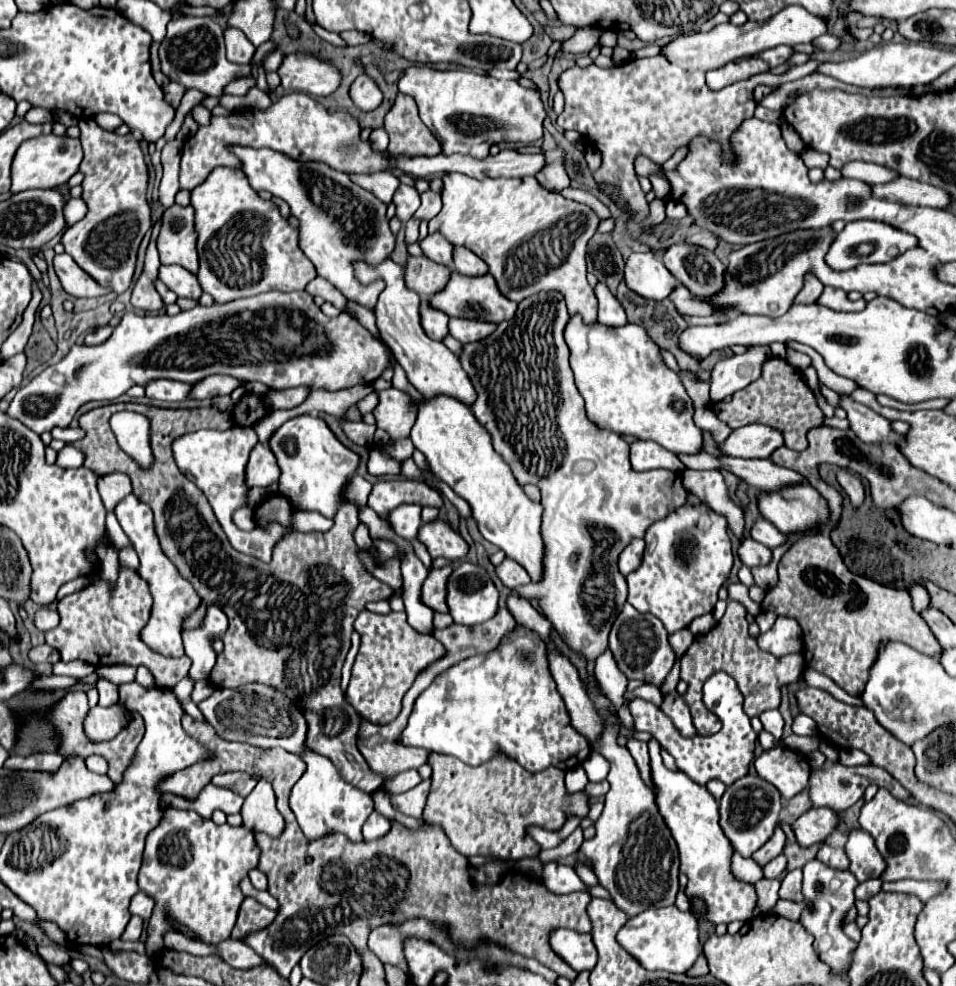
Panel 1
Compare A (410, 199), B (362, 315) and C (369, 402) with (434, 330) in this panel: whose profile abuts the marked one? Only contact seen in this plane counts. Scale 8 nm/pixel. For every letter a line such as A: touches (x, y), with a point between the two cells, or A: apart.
A: apart
B: apart
C: apart

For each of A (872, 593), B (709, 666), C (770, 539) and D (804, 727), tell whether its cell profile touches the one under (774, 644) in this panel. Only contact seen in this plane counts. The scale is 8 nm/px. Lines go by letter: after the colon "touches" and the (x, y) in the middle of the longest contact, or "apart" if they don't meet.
A: touches (798, 625)
B: touches (773, 653)
C: apart
D: apart

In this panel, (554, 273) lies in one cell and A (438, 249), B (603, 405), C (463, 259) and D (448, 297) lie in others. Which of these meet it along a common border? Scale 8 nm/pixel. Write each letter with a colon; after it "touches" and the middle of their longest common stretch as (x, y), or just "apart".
A: touches (444, 237)
B: touches (582, 319)
C: touches (475, 254)
D: touches (500, 290)

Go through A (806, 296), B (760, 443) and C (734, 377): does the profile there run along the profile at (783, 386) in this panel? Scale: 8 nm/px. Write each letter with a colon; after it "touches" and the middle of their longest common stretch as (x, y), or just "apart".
A: apart
B: touches (766, 425)
C: touches (755, 379)

